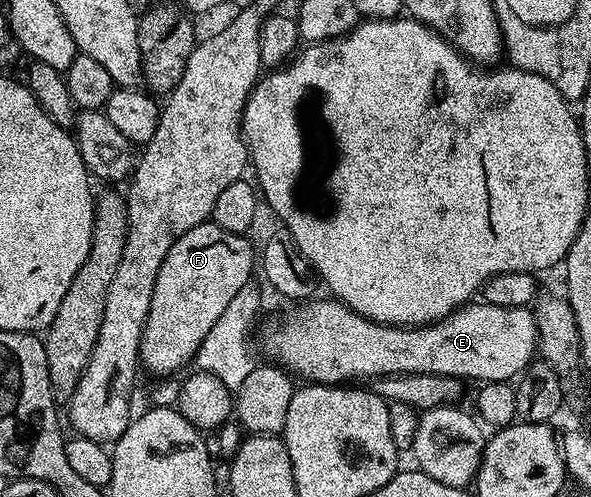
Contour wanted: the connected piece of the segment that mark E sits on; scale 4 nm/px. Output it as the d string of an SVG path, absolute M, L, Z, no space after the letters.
M337 300L318 301L311 301L303 305L306 306L303 310L288 315L266 338L271 352L279 358L277 361L291 375L314 384L350 384L355 381L353 378L373 380L383 374L447 374L449 378L475 378L478 384L510 382L517 379L536 358L537 324L533 313L524 306L493 306L474 300L459 306L447 318L433 322L431 326L407 328L373 322Z

